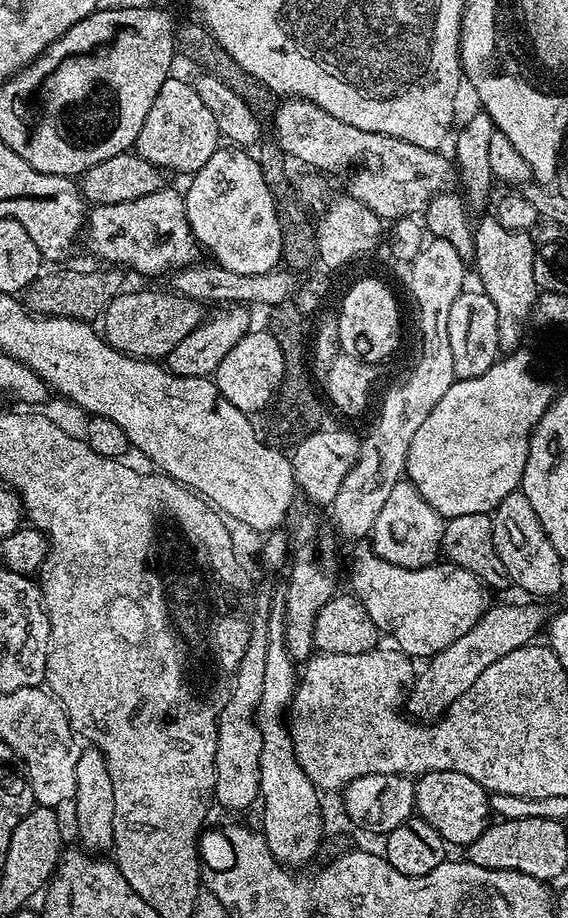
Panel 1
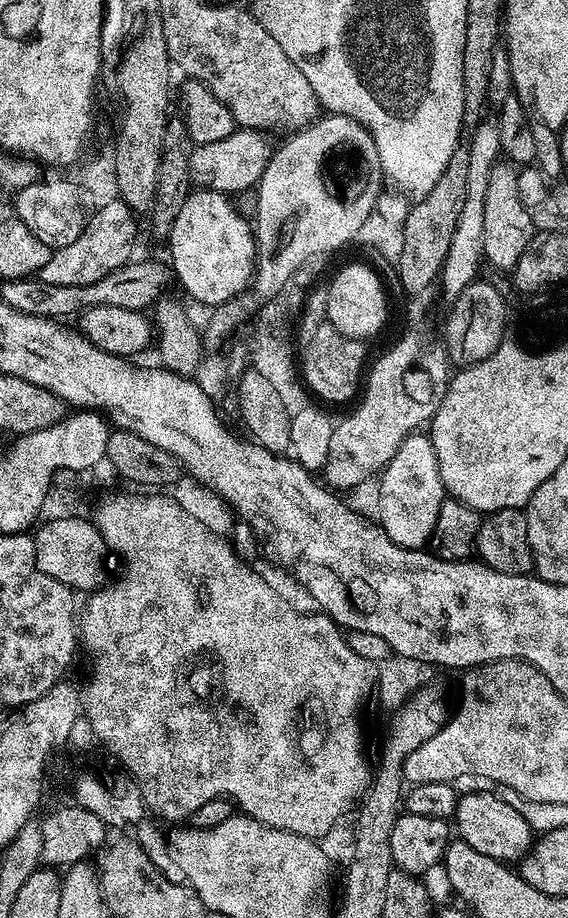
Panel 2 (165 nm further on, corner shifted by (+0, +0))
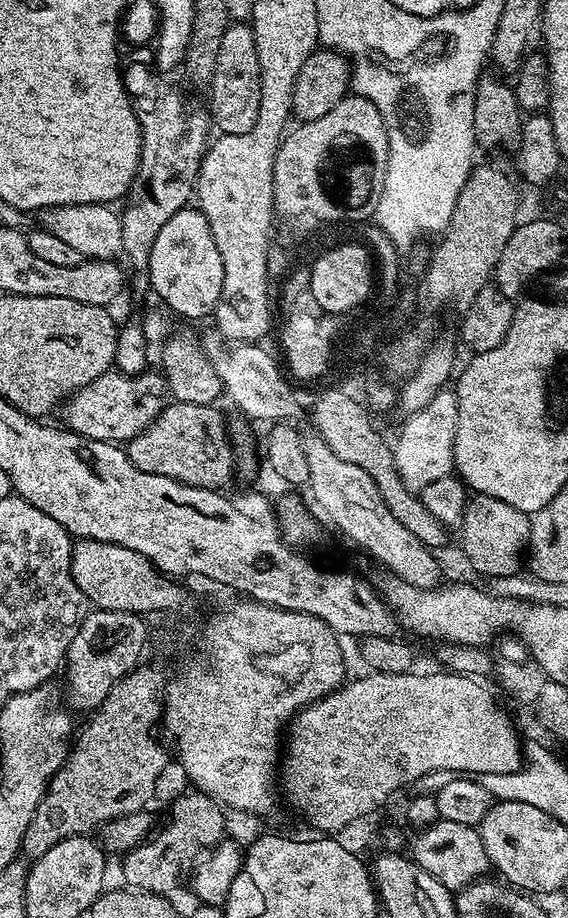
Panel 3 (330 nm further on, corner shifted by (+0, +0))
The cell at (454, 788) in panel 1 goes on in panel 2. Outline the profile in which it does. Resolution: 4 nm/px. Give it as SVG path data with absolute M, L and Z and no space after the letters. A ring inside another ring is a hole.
M492 790L468 792L465 796L463 793L457 799L454 832L459 839L474 846L478 854L486 854L490 858L505 862L523 860L534 843L532 827L518 814L518 810L514 810L514 806L506 806L506 802L502 802L502 798L498 798Z

